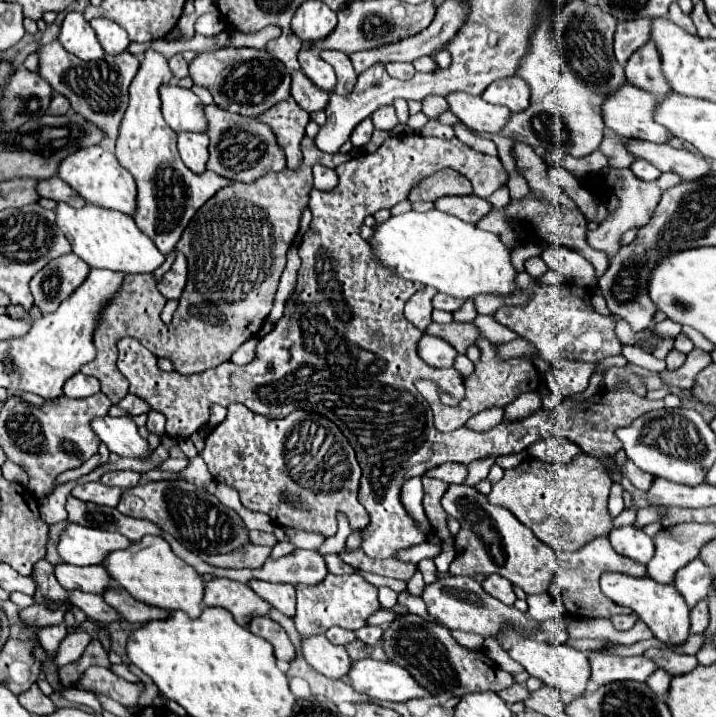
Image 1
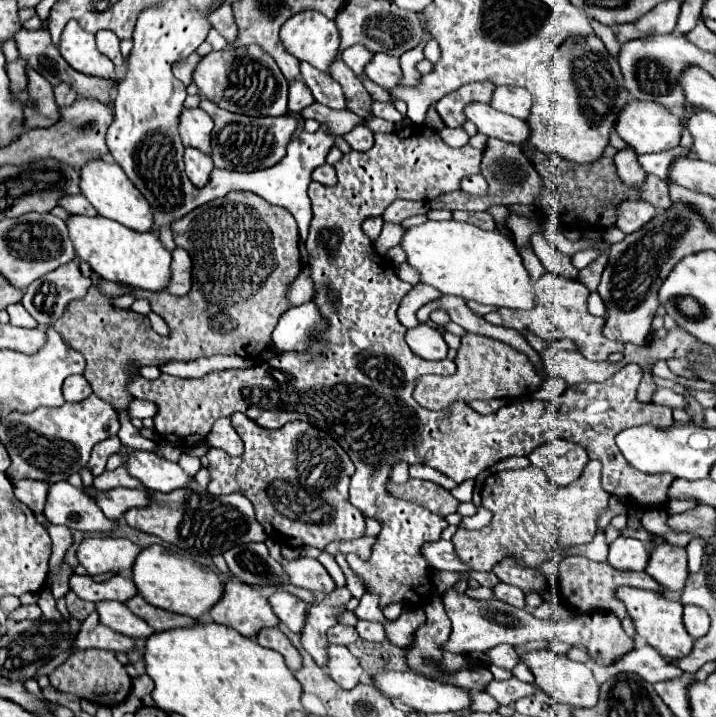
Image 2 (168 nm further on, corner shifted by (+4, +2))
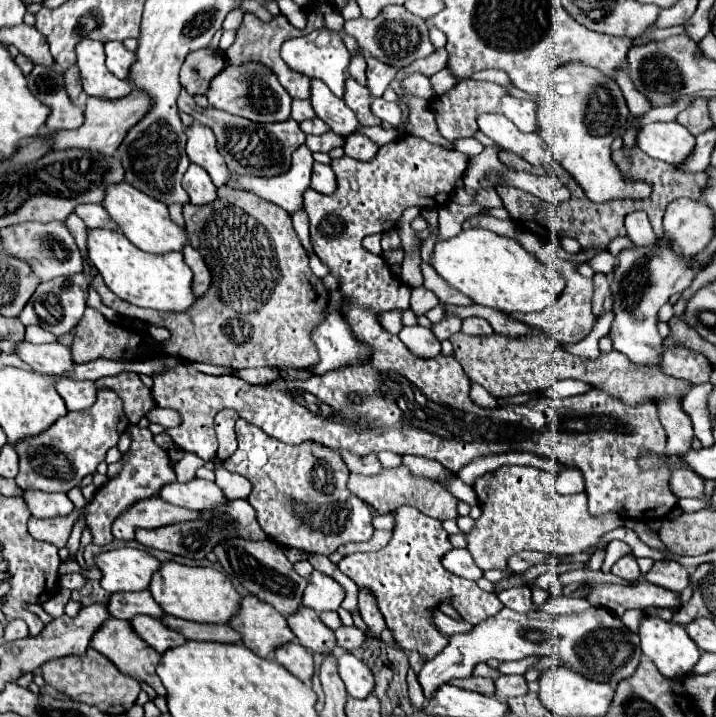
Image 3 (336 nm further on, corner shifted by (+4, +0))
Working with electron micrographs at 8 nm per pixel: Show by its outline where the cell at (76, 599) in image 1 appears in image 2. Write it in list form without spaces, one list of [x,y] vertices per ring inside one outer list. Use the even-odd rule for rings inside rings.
[[[98,601],[96,613],[100,615],[100,623],[114,629],[116,633],[122,633],[128,637],[142,637],[142,639],[154,633],[154,629],[148,627],[140,617],[136,617],[124,603]]]

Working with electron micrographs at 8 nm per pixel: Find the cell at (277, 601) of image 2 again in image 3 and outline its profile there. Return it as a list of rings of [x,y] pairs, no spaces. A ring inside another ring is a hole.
[[[300,607],[294,615],[288,617],[288,625],[298,637],[300,645],[306,649],[320,653],[320,655],[330,655],[336,649],[336,637],[334,631],[330,631],[316,615],[316,611],[308,607]]]

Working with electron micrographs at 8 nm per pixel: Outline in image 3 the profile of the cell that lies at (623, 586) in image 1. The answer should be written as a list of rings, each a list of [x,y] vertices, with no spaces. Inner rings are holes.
[[[644,617],[642,619],[642,623],[640,623],[640,641],[642,641],[642,653],[656,663],[658,671],[666,679],[676,679],[676,677],[690,675],[692,669],[694,669],[694,665],[700,659],[700,649],[688,637],[686,629],[680,627],[680,625],[662,621],[658,617]]]

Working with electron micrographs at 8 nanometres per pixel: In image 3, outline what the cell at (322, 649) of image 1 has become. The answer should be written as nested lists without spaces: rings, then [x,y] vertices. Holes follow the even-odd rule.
[[[344,653],[338,657],[338,673],[346,685],[348,695],[356,699],[366,699],[376,685],[368,665],[350,653]]]

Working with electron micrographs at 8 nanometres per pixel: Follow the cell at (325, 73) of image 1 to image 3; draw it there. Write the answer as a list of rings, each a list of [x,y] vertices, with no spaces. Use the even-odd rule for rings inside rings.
[[[312,79],[312,99],[310,101],[312,101],[312,107],[318,119],[322,119],[330,127],[332,133],[340,137],[350,137],[360,127],[354,111],[342,99],[336,99],[332,91],[318,79]]]

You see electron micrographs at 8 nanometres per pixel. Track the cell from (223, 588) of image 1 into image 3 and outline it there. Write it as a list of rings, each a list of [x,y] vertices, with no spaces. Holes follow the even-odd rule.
[[[254,595],[242,599],[240,615],[236,615],[230,625],[244,637],[244,645],[258,657],[268,657],[272,651],[294,639],[286,617]]]

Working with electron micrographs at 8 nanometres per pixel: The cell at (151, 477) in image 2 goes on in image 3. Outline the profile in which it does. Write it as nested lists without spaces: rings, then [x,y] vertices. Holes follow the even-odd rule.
[[[194,479],[190,483],[170,483],[160,491],[160,497],[172,505],[186,507],[192,511],[210,511],[228,503],[222,489],[204,479]]]

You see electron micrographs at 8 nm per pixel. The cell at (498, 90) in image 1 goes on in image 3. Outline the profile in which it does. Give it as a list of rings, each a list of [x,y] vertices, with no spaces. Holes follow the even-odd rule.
[[[512,95],[502,99],[502,113],[524,133],[536,131],[536,103],[516,99]]]

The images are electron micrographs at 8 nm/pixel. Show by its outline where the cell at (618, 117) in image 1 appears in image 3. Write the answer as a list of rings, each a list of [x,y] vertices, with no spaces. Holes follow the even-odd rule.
[[[650,123],[640,127],[636,145],[652,159],[680,167],[694,151],[694,135],[678,123]]]

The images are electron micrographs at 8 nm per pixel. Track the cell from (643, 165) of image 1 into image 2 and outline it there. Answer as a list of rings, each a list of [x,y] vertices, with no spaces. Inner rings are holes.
[[[676,147],[676,149],[670,149],[668,153],[644,153],[644,155],[638,155],[638,163],[644,167],[646,173],[666,179],[670,161],[674,161],[676,157],[686,157],[686,153],[688,153],[686,147]]]

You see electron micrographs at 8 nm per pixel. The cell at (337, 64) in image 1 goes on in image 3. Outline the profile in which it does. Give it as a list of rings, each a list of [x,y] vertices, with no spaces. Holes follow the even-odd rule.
[[[348,77],[348,83],[346,83],[346,93],[344,93],[344,101],[346,105],[356,113],[356,117],[360,119],[360,123],[364,127],[372,127],[372,125],[380,125],[380,119],[370,111],[370,91],[356,83],[352,77]]]

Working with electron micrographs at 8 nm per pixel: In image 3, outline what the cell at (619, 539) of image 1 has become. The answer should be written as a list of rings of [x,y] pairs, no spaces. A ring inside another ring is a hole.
[[[624,555],[614,567],[612,567],[612,573],[624,581],[628,581],[630,585],[636,585],[638,579],[640,579],[640,569],[638,569],[638,563],[636,563],[636,557],[634,555]]]

